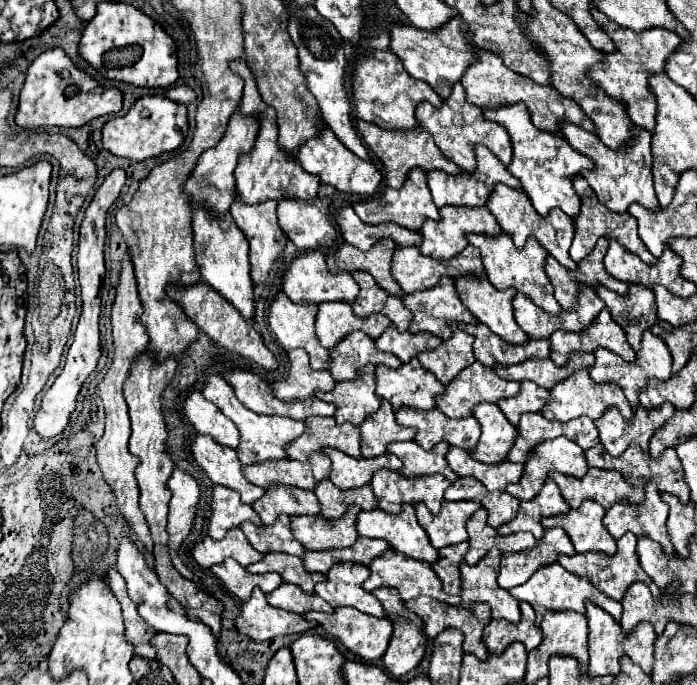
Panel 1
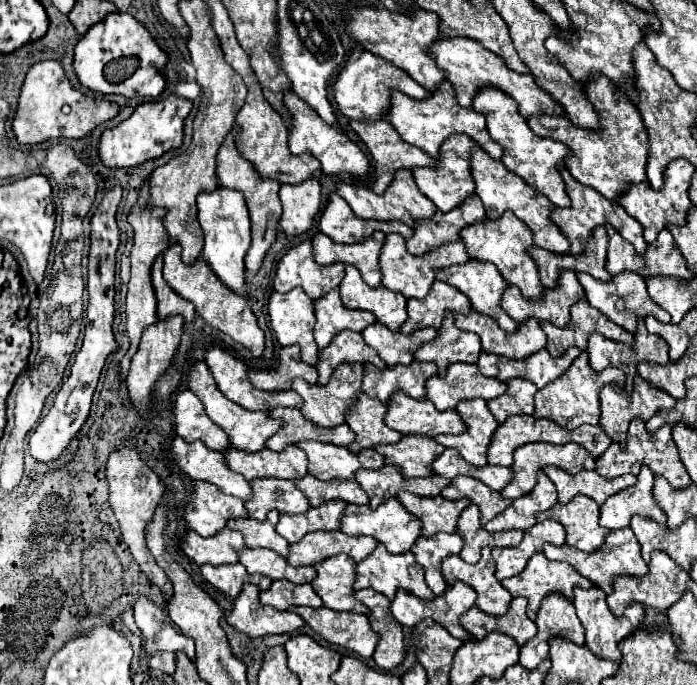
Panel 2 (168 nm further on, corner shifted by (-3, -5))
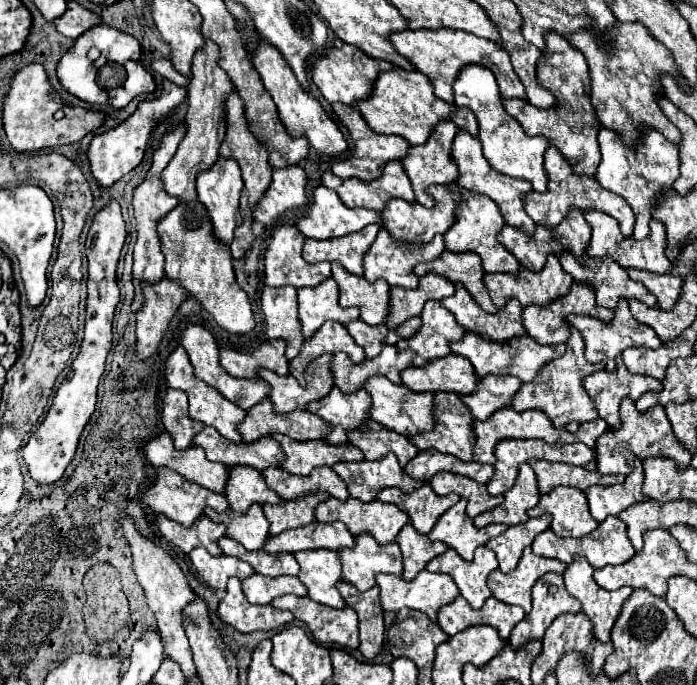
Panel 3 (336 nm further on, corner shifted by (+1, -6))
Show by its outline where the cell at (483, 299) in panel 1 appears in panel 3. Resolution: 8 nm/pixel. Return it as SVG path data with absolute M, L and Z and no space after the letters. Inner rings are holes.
M446 251L446 255L440 255L440 259L434 263L420 263L416 273L418 277L438 273L452 283L460 283L486 313L498 313L484 285L484 269L478 255L454 255L452 251Z

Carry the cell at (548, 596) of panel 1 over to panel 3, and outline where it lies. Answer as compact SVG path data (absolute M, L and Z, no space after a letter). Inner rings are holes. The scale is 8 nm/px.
M526 547L518 567L510 575L504 575L500 569L494 571L494 575L490 575L490 589L494 591L496 599L512 603L512 605L520 605L524 607L526 613L530 613L532 609L530 591L534 583L546 573L562 575L564 571L566 571L566 563L538 557L532 553L530 547Z

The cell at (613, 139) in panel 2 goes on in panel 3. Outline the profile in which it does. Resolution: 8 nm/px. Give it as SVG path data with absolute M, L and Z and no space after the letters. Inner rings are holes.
M550 33L546 35L546 51L538 61L536 73L538 73L538 83L558 97L558 105L552 109L538 109L532 107L530 103L522 103L522 99L512 99L510 103L504 101L506 111L522 125L526 135L530 137L544 135L550 141L550 145L562 151L566 161L572 165L574 175L594 177L600 155L600 147L598 147L600 119L596 115L596 107L590 101L590 73L588 73L586 57L564 37Z

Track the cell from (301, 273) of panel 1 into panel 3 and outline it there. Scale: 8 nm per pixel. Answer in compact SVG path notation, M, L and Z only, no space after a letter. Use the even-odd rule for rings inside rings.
M276 225L272 229L272 239L268 243L268 249L264 253L264 283L270 287L286 287L292 285L296 289L300 287L316 287L324 279L328 279L330 273L330 263L316 263L310 265L302 259L302 245L304 245L304 235L294 227L294 225Z

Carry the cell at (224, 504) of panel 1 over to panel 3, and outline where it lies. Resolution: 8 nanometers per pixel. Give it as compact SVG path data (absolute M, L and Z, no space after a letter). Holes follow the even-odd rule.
M164 467L158 469L158 479L156 479L154 487L148 489L142 499L144 499L144 503L146 503L148 507L152 507L156 513L162 513L162 515L166 515L168 519L172 519L172 521L176 521L176 523L180 523L180 525L186 525L186 527L194 525L194 523L204 515L204 509L206 509L206 507L210 507L210 509L214 509L214 511L218 511L218 513L222 513L222 511L226 511L226 509L230 507L230 505L228 505L228 499L226 499L224 495L214 493L214 491L208 491L208 489L204 489L204 487L198 487L196 483L188 481L186 477L182 477L180 473L170 471L170 469L164 469Z

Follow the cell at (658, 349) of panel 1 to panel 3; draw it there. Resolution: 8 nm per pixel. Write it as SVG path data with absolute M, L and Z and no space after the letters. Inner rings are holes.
M622 299L622 303L618 303L618 307L614 309L614 313L616 313L616 317L612 319L612 323L602 323L600 319L594 319L594 317L574 317L574 315L570 315L570 323L572 323L572 325L582 333L582 337L584 337L584 343L586 343L586 359L588 359L590 363L604 361L608 371L614 371L614 367L616 367L616 357L620 357L622 351L628 349L628 347L658 349L658 347L662 345L662 341L658 339L658 335L656 335L650 327L638 323L638 321L632 317L626 299Z

